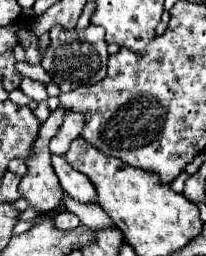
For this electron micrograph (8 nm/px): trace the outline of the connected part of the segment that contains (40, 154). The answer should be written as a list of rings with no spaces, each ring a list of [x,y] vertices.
[[[59,107],[41,125],[37,141],[31,151],[31,157],[25,163],[29,173],[19,183],[21,199],[25,199],[29,203],[29,207],[37,209],[39,213],[51,213],[61,201],[61,185],[51,167],[51,153],[49,153],[47,145],[49,145],[49,139],[57,133],[63,113],[65,113],[65,109]]]

